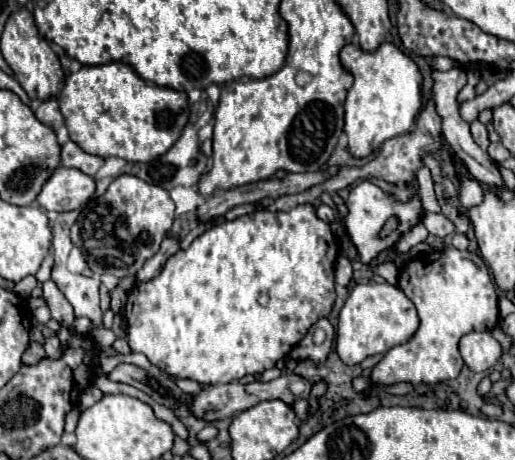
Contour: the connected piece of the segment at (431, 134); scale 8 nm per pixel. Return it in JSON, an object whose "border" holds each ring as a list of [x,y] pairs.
{"border":[[[429,100],[423,108],[421,108],[421,112],[419,112],[419,116],[417,116],[417,120],[415,120],[415,128],[409,132],[409,134],[403,134],[403,136],[395,136],[395,138],[391,138],[391,140],[387,140],[381,148],[379,148],[379,154],[369,162],[369,164],[365,164],[365,166],[361,167],[344,167],[341,168],[341,172],[333,178],[333,180],[327,180],[327,182],[323,182],[323,184],[319,184],[311,187],[311,190],[307,190],[307,192],[302,192],[294,195],[283,195],[276,199],[272,205],[267,208],[263,208],[258,204],[258,202],[253,204],[245,204],[241,206],[236,206],[231,209],[227,214],[225,214],[225,218],[227,220],[234,220],[239,216],[249,214],[251,212],[257,210],[271,210],[272,212],[276,211],[289,211],[295,208],[298,205],[315,202],[315,198],[319,198],[319,196],[323,192],[339,192],[339,190],[343,190],[343,188],[347,188],[347,186],[351,186],[355,180],[359,179],[367,179],[367,178],[381,178],[381,180],[385,180],[385,182],[391,182],[391,184],[397,184],[397,182],[403,182],[403,184],[411,184],[413,180],[415,180],[415,176],[417,176],[417,170],[423,166],[423,158],[427,156],[427,154],[433,154],[433,152],[439,152],[441,150],[441,146],[445,144],[445,138],[443,138],[443,132],[441,132],[441,116],[437,114],[437,110],[435,110],[435,102],[433,100]]]}

